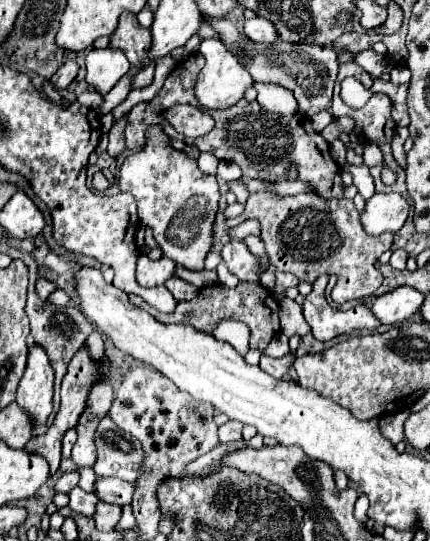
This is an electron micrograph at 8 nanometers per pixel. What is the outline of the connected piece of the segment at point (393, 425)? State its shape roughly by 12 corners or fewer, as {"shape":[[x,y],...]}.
{"shape":[[409,409],[381,419],[381,433],[397,445],[403,441],[403,423]]}

